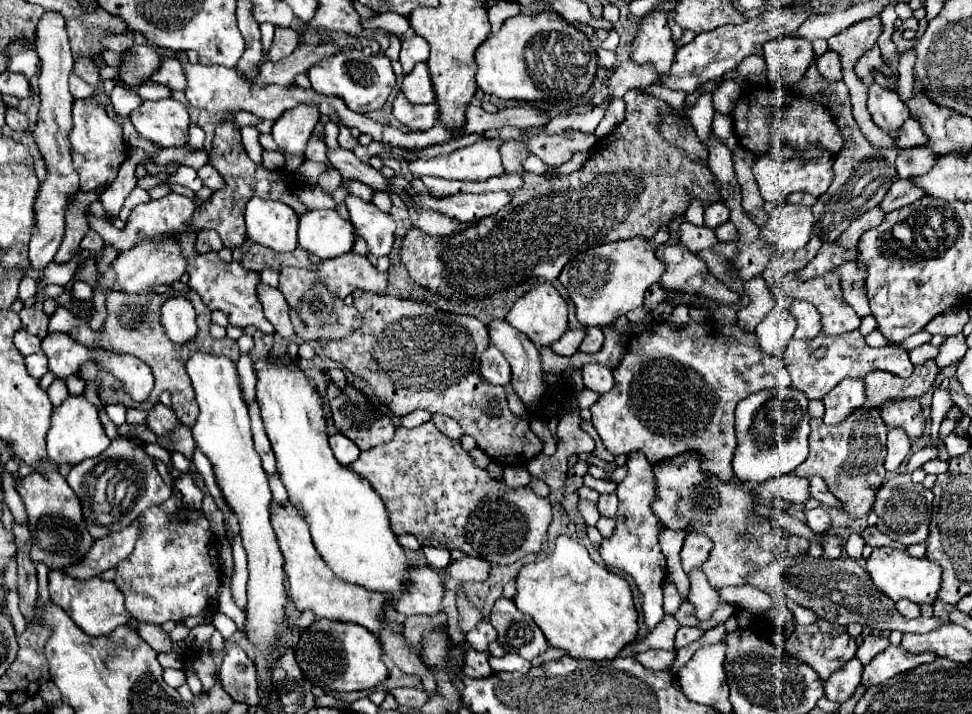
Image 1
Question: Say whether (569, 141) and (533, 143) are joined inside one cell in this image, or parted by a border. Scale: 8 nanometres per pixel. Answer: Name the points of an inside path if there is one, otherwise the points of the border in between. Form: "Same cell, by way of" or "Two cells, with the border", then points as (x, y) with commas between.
Same cell, by way of (548, 140)

